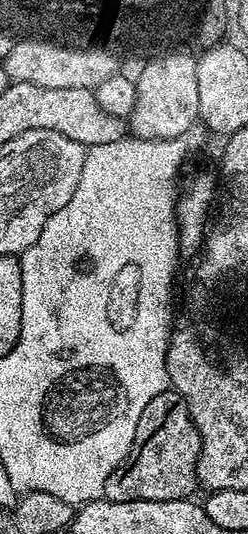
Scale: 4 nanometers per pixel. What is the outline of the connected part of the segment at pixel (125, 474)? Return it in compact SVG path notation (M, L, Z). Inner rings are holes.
M172 388L160 392L144 408L140 416L140 424L136 424L136 436L132 440L132 448L128 456L108 476L105 498L110 502L124 500L180 500L190 498L194 489L199 489L198 461L200 460L200 432L188 412L188 404L184 396L180 396Z

